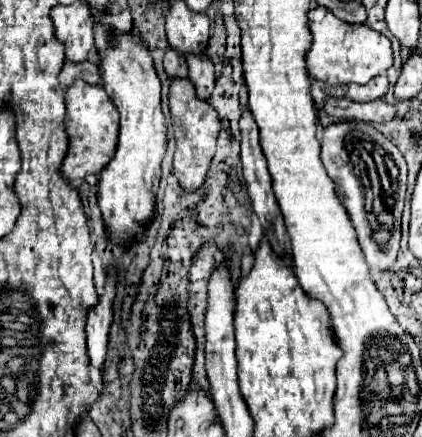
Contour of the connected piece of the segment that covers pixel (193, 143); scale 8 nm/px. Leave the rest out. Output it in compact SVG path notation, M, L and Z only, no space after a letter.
M167 49L163 63L165 63L165 73L169 77L175 77L175 81L171 81L171 87L169 87L169 111L171 111L175 147L177 147L175 157L173 157L173 173L185 191L195 191L203 185L209 163L215 155L221 121L219 121L219 115L215 113L215 109L211 109L209 101L203 101L197 97L191 81L181 79L181 77L187 77L185 57L181 53L175 53L175 49Z

